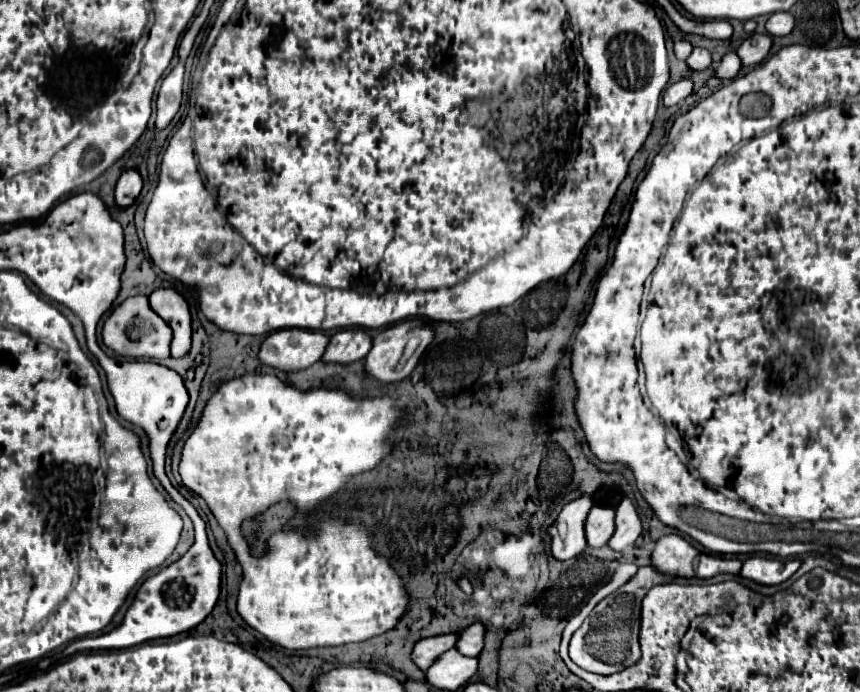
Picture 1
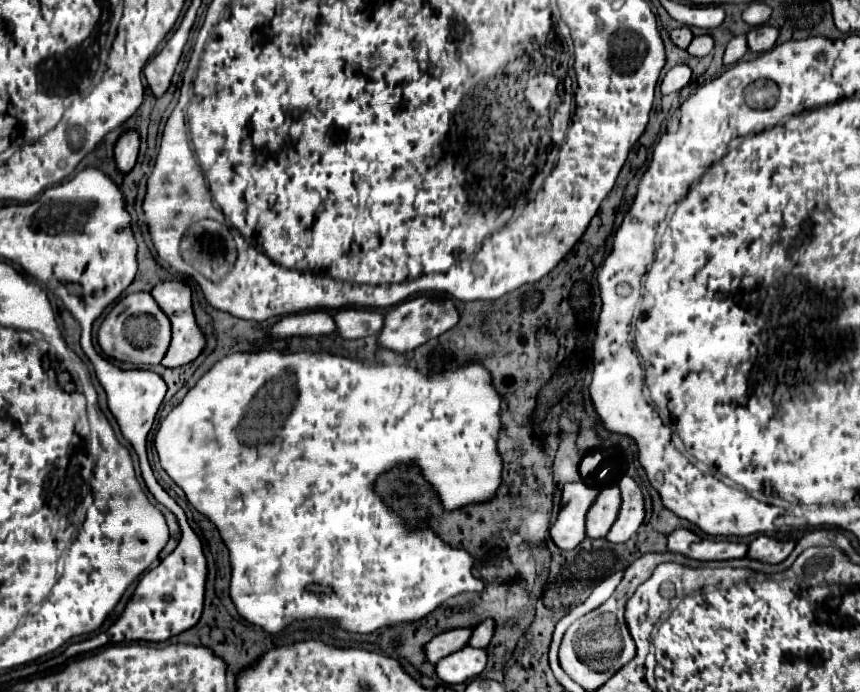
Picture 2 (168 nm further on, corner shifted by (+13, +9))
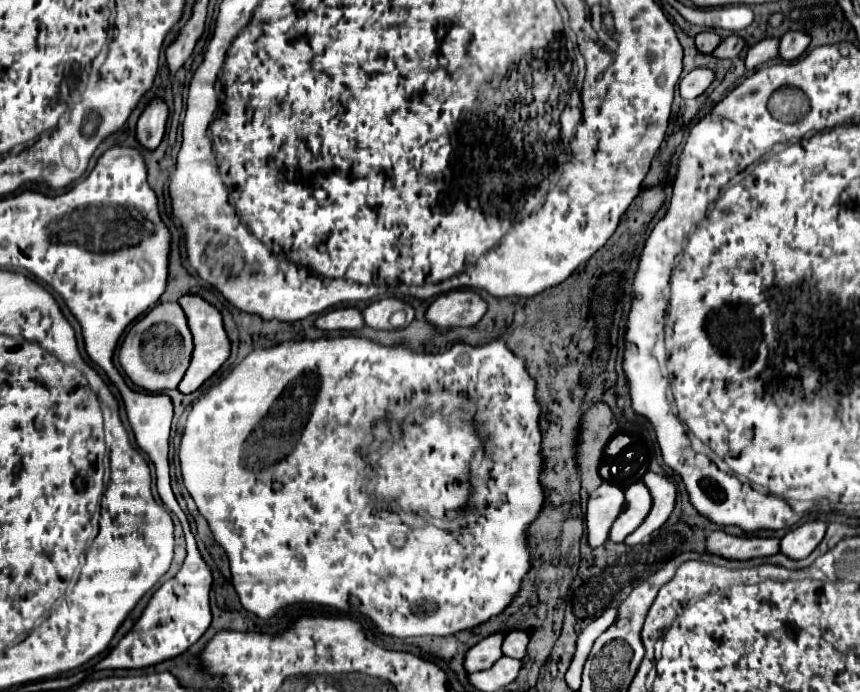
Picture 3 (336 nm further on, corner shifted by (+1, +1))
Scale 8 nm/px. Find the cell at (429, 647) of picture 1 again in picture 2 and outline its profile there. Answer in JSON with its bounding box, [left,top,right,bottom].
[425,628,471,664]

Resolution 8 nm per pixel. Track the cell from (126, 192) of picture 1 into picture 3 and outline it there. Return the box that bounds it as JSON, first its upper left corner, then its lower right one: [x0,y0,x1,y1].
[137,100,167,152]

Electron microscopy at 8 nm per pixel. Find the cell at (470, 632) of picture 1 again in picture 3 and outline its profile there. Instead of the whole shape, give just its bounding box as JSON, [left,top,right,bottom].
[501,630,529,660]

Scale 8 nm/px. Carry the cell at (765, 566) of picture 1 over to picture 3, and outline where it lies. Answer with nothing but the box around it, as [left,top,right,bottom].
[781,522,825,560]

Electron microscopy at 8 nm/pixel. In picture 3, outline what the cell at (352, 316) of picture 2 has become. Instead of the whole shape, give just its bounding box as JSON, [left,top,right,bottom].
[363,298,413,330]

